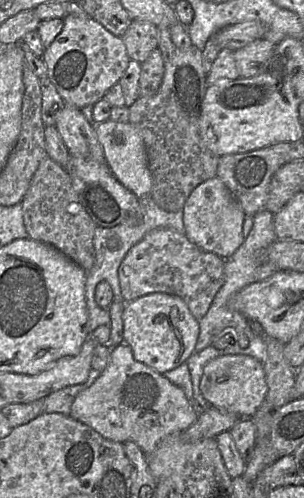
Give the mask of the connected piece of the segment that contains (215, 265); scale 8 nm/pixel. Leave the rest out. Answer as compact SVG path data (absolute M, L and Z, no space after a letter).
M169 228L153 229L130 248L118 268L121 294L126 302L154 292L176 295L184 300L193 316L199 320L207 313L224 282L225 262L226 259L216 253L205 251L192 243L184 233Z

